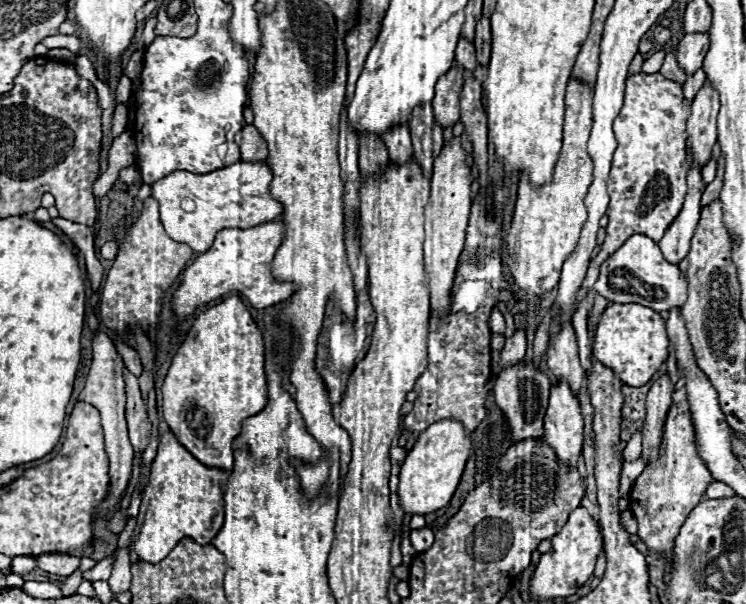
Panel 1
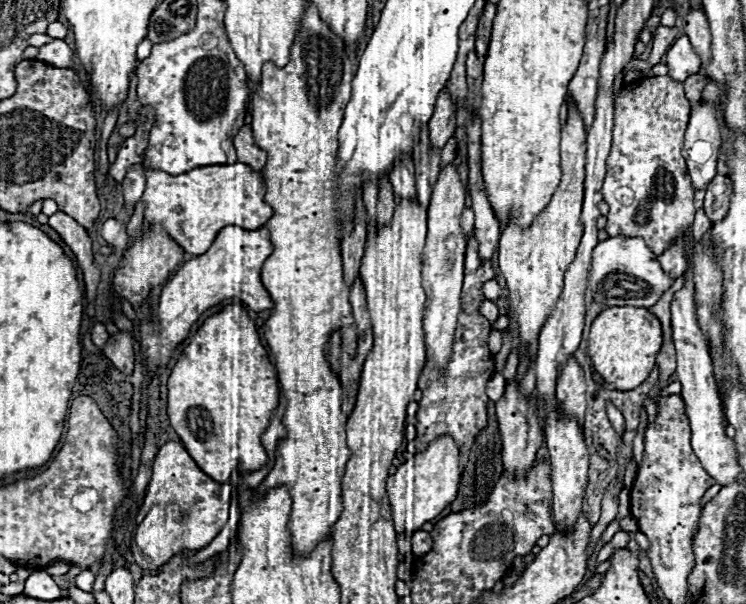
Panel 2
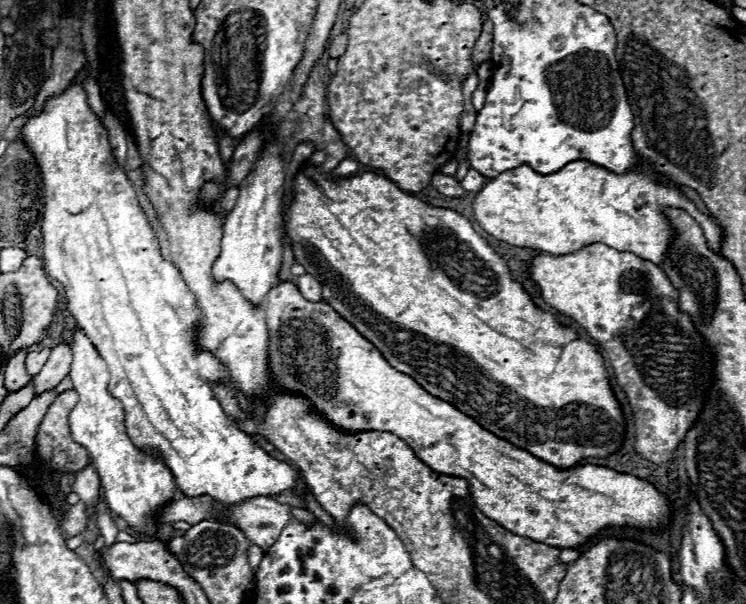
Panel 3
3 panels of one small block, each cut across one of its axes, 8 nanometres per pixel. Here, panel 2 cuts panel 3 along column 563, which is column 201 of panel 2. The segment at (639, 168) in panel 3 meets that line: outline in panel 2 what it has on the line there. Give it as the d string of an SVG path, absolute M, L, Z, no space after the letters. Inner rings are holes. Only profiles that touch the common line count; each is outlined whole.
M236 162L224 166L204 166L178 176L170 176L156 170L146 170L146 190L142 200L146 202L144 222L164 224L164 230L192 256L204 254L214 242L216 234L224 226L240 226L244 230L256 230L264 226L274 210L264 202L266 182L262 172Z

